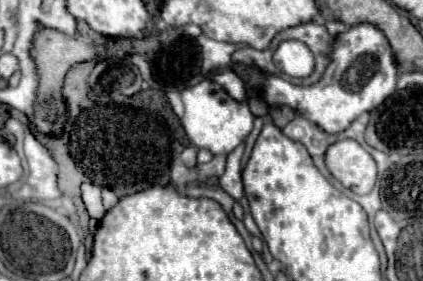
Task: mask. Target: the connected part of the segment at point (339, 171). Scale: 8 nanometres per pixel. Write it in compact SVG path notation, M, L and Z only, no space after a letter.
M339 140L325 154L329 172L355 194L369 194L377 182L377 164L355 140Z

